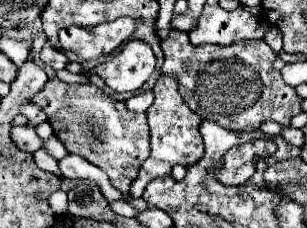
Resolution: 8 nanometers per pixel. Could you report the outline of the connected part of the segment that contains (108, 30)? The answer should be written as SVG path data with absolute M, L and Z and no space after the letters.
M118 18L114 22L98 24L92 30L78 26L64 28L60 32L60 44L64 50L74 52L82 60L100 58L112 54L136 28L136 20Z

